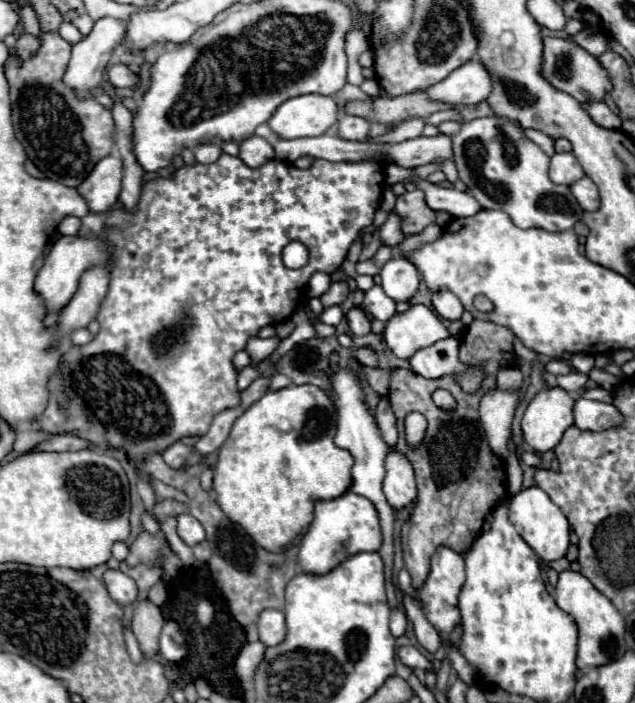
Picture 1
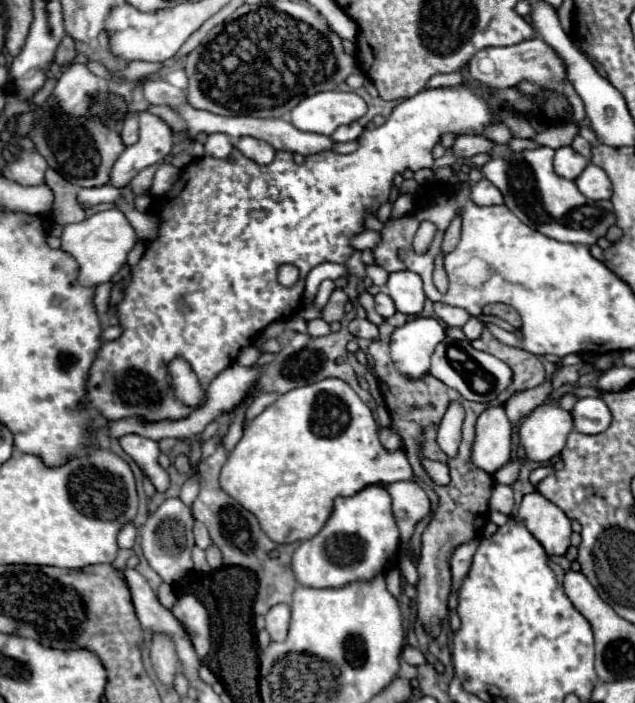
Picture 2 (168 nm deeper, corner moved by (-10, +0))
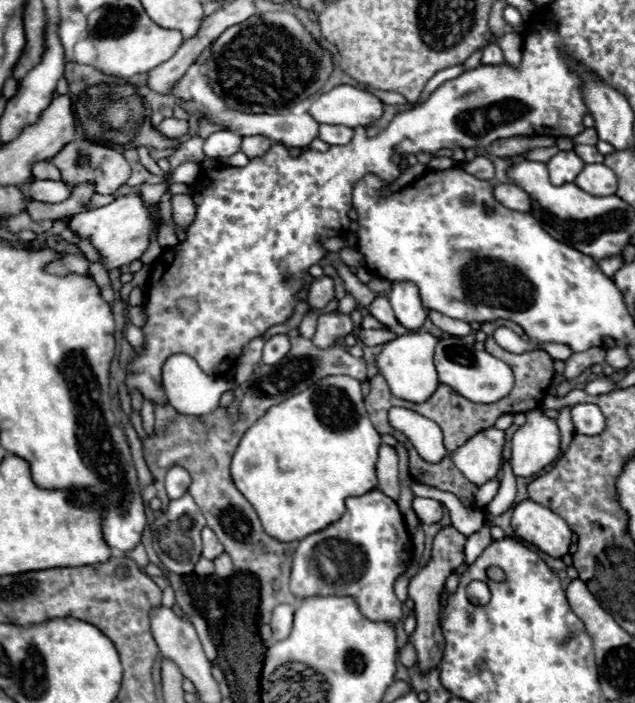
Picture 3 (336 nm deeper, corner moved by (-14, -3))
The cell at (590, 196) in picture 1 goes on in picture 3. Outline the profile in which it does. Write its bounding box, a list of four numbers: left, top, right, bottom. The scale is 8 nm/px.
[574,163,616,195]

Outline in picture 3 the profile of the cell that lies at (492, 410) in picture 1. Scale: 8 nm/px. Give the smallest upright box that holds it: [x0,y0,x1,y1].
[450,427,504,485]

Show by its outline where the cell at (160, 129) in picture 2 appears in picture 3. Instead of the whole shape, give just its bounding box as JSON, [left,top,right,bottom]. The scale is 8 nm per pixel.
[156,119,190,137]

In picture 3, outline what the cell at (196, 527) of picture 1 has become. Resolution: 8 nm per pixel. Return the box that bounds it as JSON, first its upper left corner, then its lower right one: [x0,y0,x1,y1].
[202,527,224,559]

